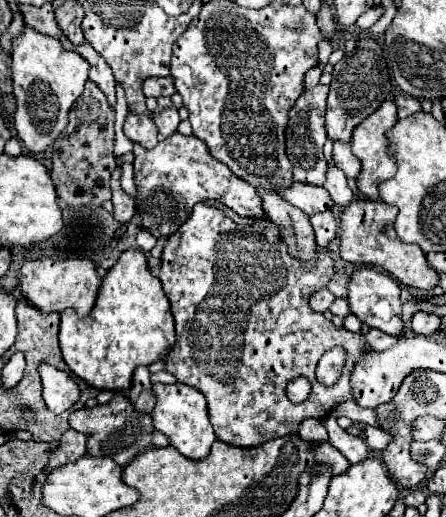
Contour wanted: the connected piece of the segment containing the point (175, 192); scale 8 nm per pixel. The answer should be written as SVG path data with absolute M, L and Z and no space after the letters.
M173 133L171 137L159 141L153 151L145 151L143 147L135 145L133 153L135 153L133 169L137 185L135 207L141 217L141 227L147 229L153 237L173 235L191 217L193 205L209 199L229 207L239 217L265 219L265 209L255 187L249 187L249 183L233 175L229 167L213 159L207 145L195 135L185 137Z

